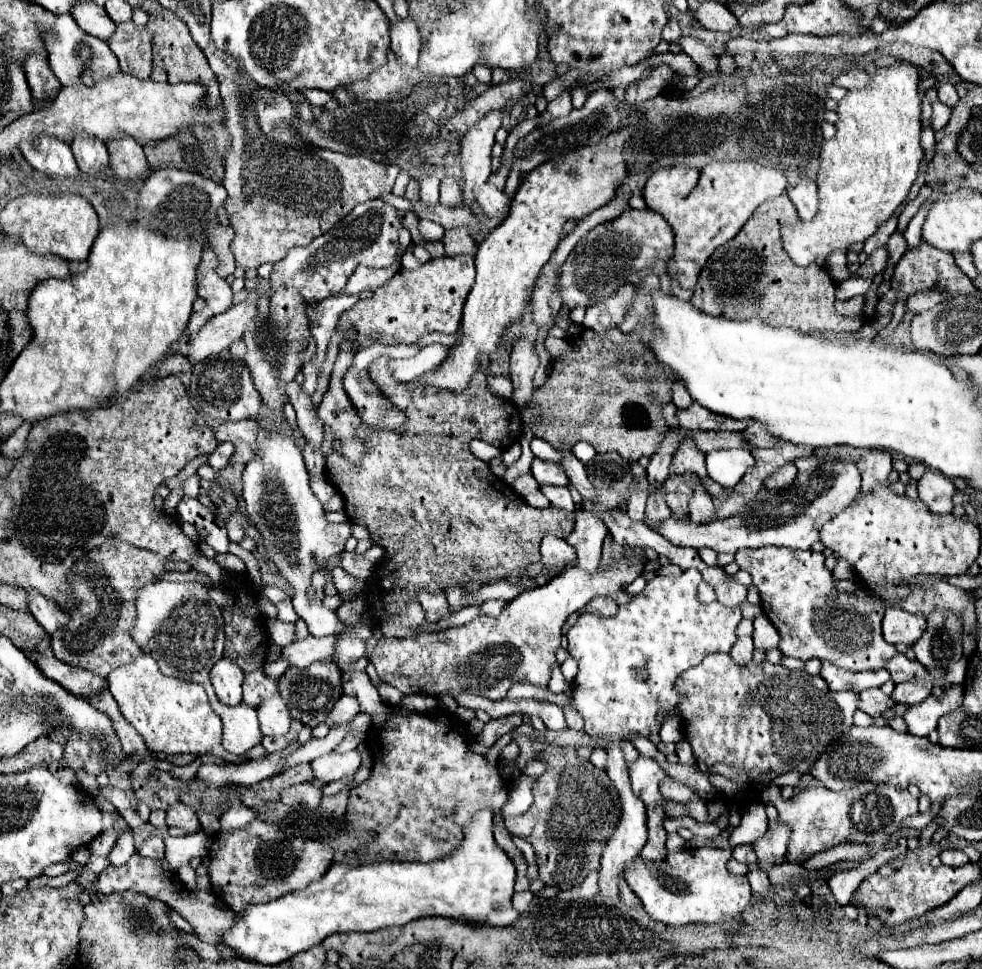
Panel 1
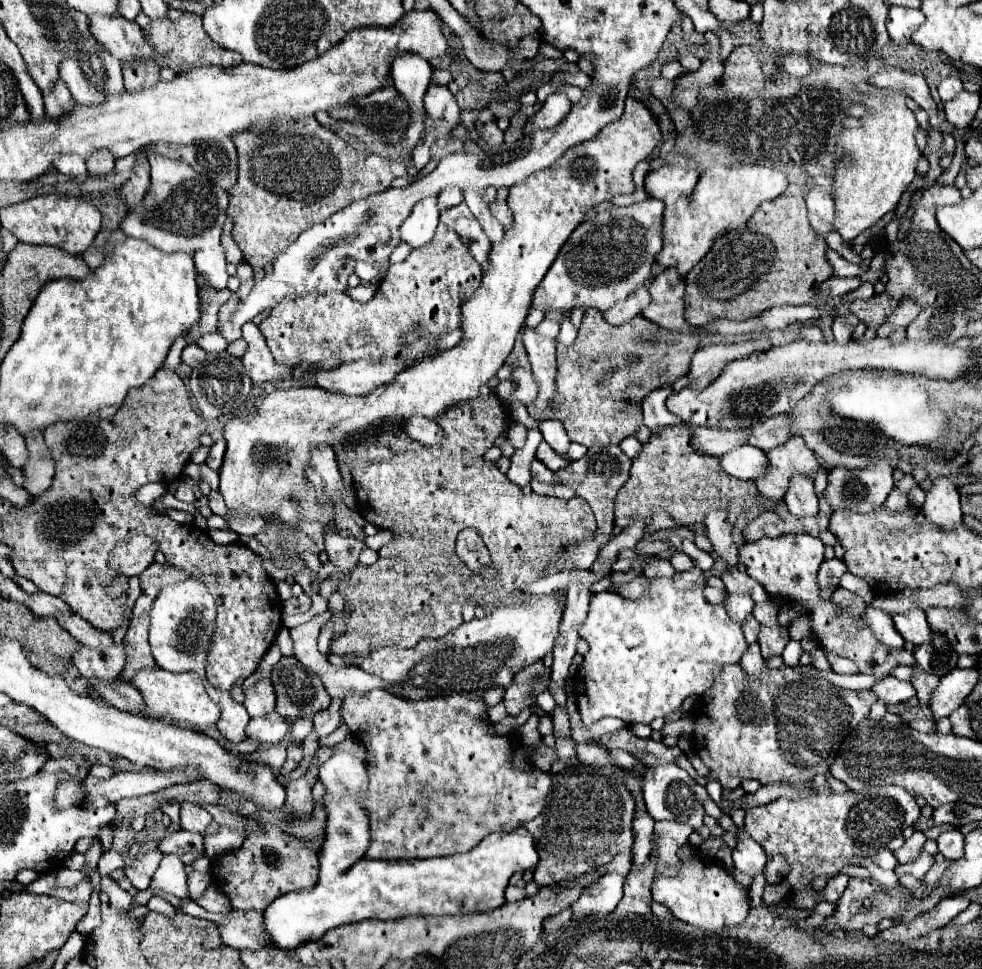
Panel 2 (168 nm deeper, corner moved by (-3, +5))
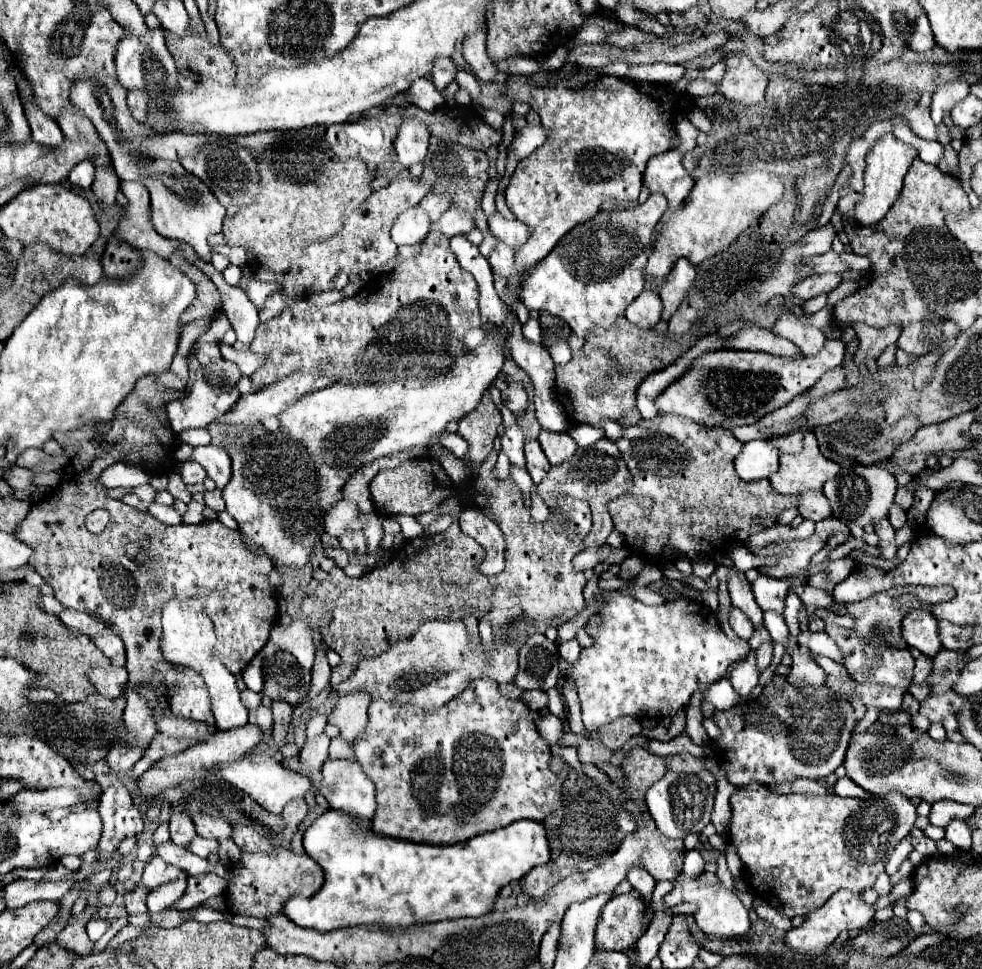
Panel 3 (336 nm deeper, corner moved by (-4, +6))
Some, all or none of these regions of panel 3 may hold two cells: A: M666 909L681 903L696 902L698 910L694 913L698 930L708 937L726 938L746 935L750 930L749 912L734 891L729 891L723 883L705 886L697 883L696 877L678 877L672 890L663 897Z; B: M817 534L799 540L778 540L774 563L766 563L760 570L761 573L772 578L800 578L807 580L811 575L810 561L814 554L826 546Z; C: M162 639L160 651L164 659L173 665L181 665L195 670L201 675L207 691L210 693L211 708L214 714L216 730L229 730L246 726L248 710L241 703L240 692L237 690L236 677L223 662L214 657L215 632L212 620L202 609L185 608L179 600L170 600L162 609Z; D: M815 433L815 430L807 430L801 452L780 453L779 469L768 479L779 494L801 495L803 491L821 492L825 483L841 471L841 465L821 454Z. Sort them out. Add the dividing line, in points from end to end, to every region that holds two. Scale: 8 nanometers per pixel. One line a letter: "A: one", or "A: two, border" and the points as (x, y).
A: one
B: one
C: one
D: one

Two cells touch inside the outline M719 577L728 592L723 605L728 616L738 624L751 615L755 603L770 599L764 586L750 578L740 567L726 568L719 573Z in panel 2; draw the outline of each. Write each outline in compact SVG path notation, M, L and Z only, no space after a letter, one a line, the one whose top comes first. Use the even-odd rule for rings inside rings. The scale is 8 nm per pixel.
M740 567L726 568L722 573L719 573L719 577L727 592L749 594L755 603L761 603L762 600L770 599L764 586L750 578L750 575L740 570Z
M728 592L727 596L723 605L727 609L728 616L734 619L734 622L741 624L748 615L751 615L755 601L751 595L743 592Z

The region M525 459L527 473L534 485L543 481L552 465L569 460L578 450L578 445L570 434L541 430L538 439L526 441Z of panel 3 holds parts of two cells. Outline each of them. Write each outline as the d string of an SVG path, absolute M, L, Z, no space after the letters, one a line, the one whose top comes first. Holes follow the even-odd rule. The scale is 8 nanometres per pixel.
M541 430L538 437L541 449L551 465L558 465L569 460L578 450L578 445L570 434Z
M538 439L526 441L525 445L525 459L527 473L531 475L534 485L538 485L543 481L548 471L552 468L547 456L541 449Z

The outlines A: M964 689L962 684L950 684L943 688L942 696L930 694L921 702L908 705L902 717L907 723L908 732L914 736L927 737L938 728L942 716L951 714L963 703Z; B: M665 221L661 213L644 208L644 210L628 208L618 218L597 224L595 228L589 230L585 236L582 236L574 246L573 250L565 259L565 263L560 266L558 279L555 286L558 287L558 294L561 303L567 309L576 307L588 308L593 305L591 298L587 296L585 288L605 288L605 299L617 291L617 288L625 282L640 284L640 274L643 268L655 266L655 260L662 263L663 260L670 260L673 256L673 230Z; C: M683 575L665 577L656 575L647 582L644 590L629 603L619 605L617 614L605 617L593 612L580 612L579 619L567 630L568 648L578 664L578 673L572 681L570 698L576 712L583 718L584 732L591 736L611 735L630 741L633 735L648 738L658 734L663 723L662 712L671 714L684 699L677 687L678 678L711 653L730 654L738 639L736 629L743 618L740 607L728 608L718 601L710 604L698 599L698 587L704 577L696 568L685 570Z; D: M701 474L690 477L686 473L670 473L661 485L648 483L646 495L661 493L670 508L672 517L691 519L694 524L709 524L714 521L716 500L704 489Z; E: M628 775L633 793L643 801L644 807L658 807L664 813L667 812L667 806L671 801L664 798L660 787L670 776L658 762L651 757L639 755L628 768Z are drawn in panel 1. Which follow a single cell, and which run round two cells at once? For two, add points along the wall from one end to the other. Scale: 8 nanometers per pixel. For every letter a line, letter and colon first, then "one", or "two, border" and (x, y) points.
A: one
B: one
C: one
D: two, border (703, 487), (698, 486), (691, 494), (688, 504), (688, 518)
E: one

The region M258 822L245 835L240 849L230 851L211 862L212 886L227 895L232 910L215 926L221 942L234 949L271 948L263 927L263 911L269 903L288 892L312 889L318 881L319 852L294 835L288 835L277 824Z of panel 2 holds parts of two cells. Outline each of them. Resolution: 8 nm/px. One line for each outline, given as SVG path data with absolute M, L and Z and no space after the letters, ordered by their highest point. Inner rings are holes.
M258 822L245 835L245 841L240 849L230 851L226 855L217 857L211 862L212 886L227 895L233 910L256 910L263 912L269 903L288 892L298 892L312 889L318 881L319 852L311 849L306 842L294 835L288 835L277 824Z
M230 910L227 917L215 926L221 942L234 949L271 948L263 927L263 912Z

